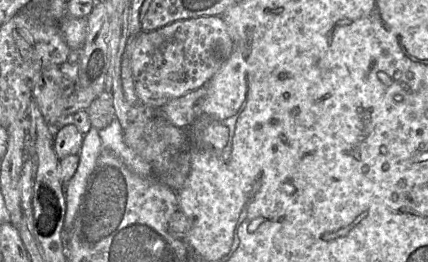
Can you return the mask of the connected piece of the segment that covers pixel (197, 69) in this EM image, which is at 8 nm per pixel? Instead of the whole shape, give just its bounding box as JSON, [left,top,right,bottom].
[126,16,234,108]

